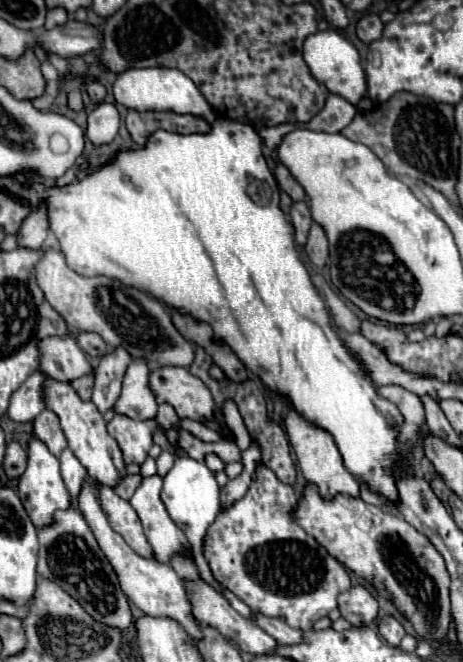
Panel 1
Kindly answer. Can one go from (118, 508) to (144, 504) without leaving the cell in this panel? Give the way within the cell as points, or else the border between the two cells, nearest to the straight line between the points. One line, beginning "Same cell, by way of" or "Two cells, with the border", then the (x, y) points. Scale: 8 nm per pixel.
Two cells, with the border (129, 501), (141, 519), (145, 538), (147, 538), (147, 542), (151, 545), (153, 557)

